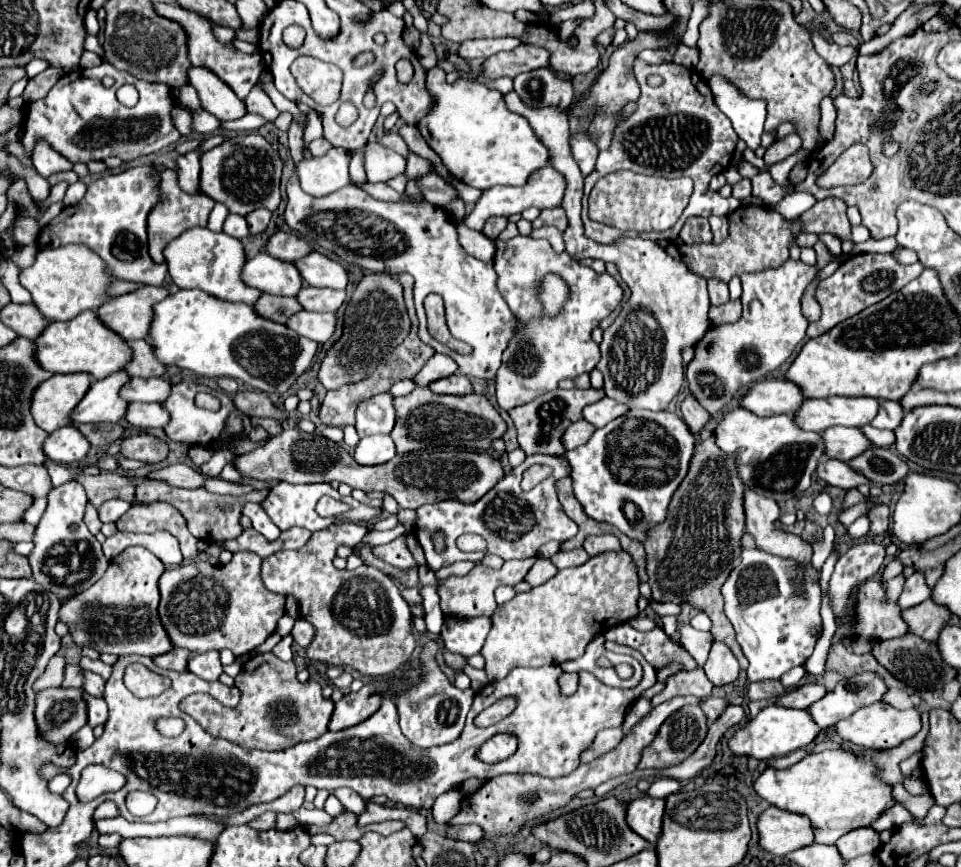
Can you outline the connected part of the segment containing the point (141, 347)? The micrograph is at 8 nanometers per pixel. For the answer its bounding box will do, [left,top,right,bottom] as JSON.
[124,340,166,376]

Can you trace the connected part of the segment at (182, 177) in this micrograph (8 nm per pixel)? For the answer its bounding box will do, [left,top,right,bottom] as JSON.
[178,152,200,194]

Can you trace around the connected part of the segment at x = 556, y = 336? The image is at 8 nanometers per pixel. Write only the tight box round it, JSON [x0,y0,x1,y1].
[494,236,624,410]

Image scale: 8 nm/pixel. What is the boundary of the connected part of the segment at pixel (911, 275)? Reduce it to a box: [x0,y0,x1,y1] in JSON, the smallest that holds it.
[808,252,924,338]

